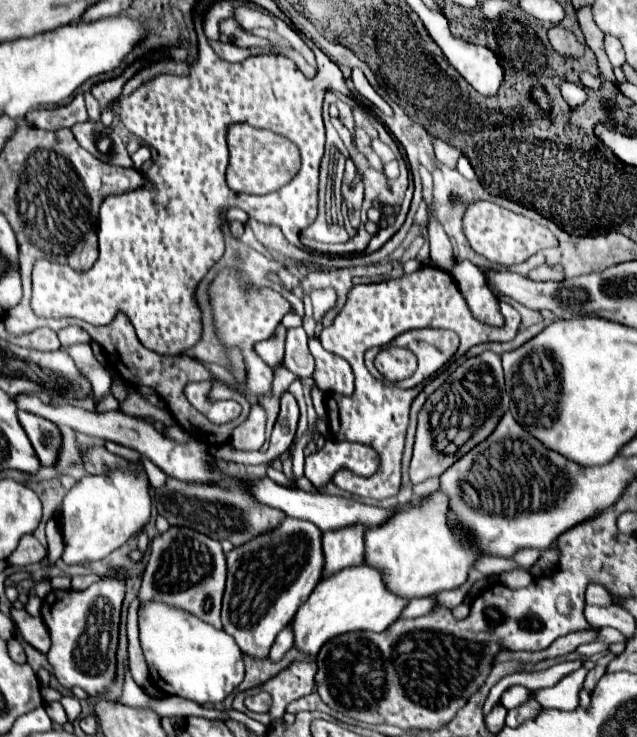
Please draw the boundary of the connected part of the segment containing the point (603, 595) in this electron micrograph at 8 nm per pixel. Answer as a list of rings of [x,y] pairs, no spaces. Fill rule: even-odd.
[[[590,584],[588,590],[586,590],[586,602],[596,604],[596,606],[610,606],[612,596],[602,584]]]

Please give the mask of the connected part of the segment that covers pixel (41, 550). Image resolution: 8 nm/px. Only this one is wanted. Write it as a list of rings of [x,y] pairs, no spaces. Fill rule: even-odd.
[[[26,534],[18,548],[8,556],[8,564],[10,566],[28,566],[28,564],[34,564],[34,562],[40,562],[46,558],[46,548],[32,536],[32,534]]]

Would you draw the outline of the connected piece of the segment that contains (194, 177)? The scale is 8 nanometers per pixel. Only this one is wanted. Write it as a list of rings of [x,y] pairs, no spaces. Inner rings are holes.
[[[194,16],[194,30],[198,34],[198,56],[190,64],[188,76],[158,74],[136,88],[128,98],[118,98],[112,108],[120,122],[142,142],[152,146],[158,156],[144,176],[144,184],[124,194],[110,194],[100,206],[100,256],[88,272],[74,272],[48,260],[38,260],[32,270],[32,312],[40,318],[80,318],[90,324],[108,324],[120,310],[130,316],[138,340],[154,352],[180,352],[194,346],[200,336],[198,306],[192,300],[196,284],[222,258],[225,249],[222,234],[222,210],[242,208],[250,218],[262,224],[280,226],[288,242],[302,248],[300,232],[308,228],[318,214],[318,168],[324,154],[324,124],[322,98],[324,90],[306,78],[298,66],[282,54],[256,54],[258,60],[246,58],[238,64],[222,60],[208,44],[200,20]],[[232,122],[246,122],[252,128],[278,132],[294,142],[302,156],[298,174],[280,190],[256,196],[238,194],[224,188],[224,170],[228,166],[226,126]]]

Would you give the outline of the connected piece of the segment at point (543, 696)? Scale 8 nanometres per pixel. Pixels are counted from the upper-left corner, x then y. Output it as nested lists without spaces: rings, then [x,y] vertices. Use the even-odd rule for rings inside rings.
[[[584,660],[582,668],[570,672],[564,676],[556,686],[534,690],[536,702],[540,702],[544,708],[560,708],[560,710],[572,710],[578,706],[578,690],[582,688],[584,676],[588,670],[594,668],[592,660]]]

